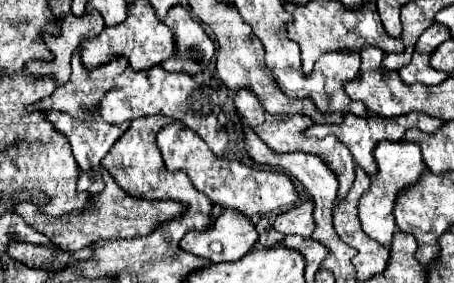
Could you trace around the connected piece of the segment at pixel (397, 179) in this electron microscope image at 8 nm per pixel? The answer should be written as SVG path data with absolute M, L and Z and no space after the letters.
M381 141L373 149L373 157L377 163L377 175L371 177L371 187L369 191L359 199L359 219L363 225L363 231L379 241L381 245L389 247L393 233L397 229L395 219L393 219L393 205L397 199L397 193L409 185L413 185L419 175L427 169L419 151L419 145L409 143L409 141Z

